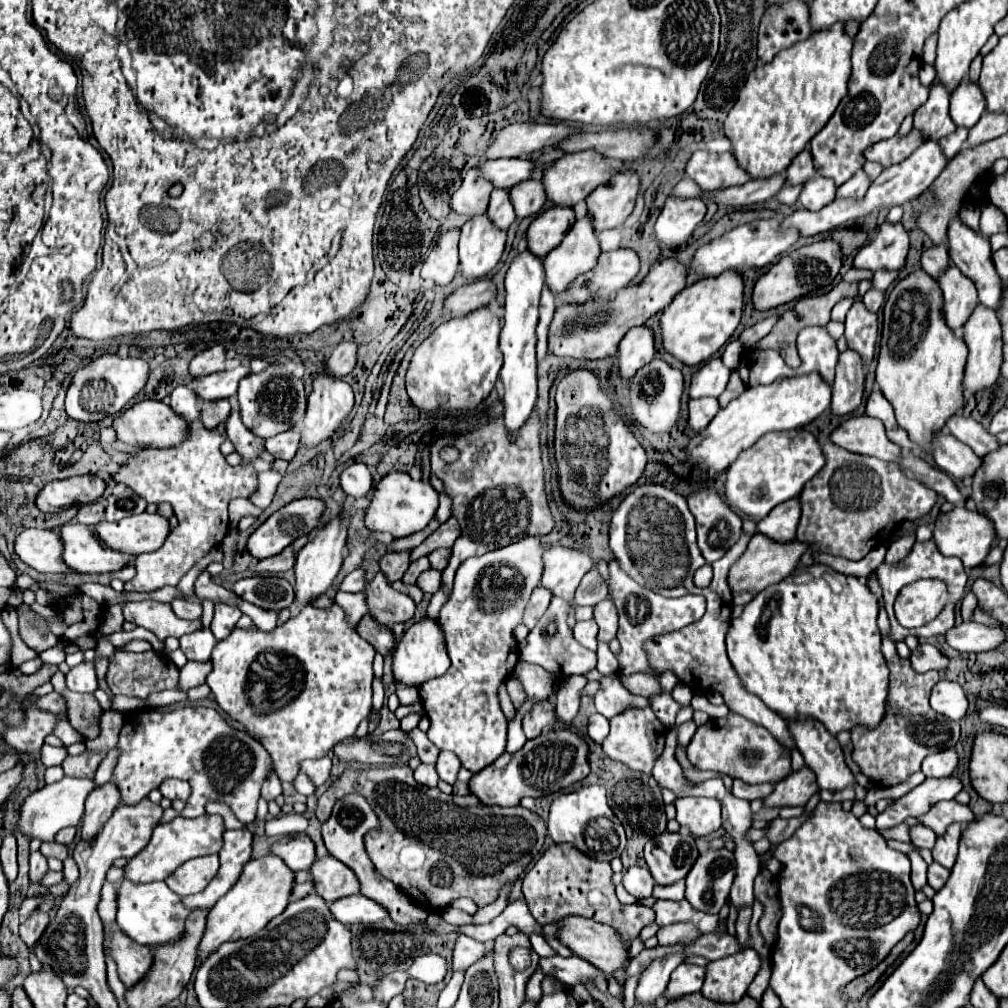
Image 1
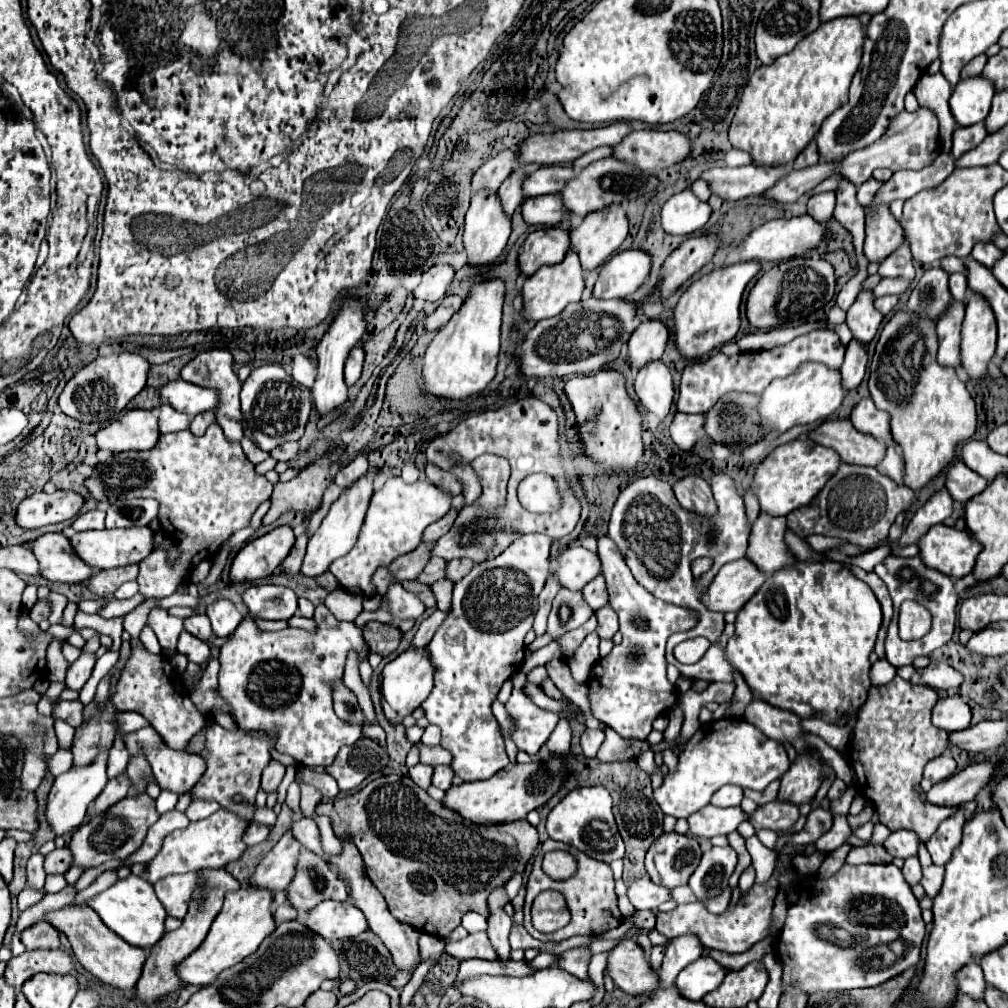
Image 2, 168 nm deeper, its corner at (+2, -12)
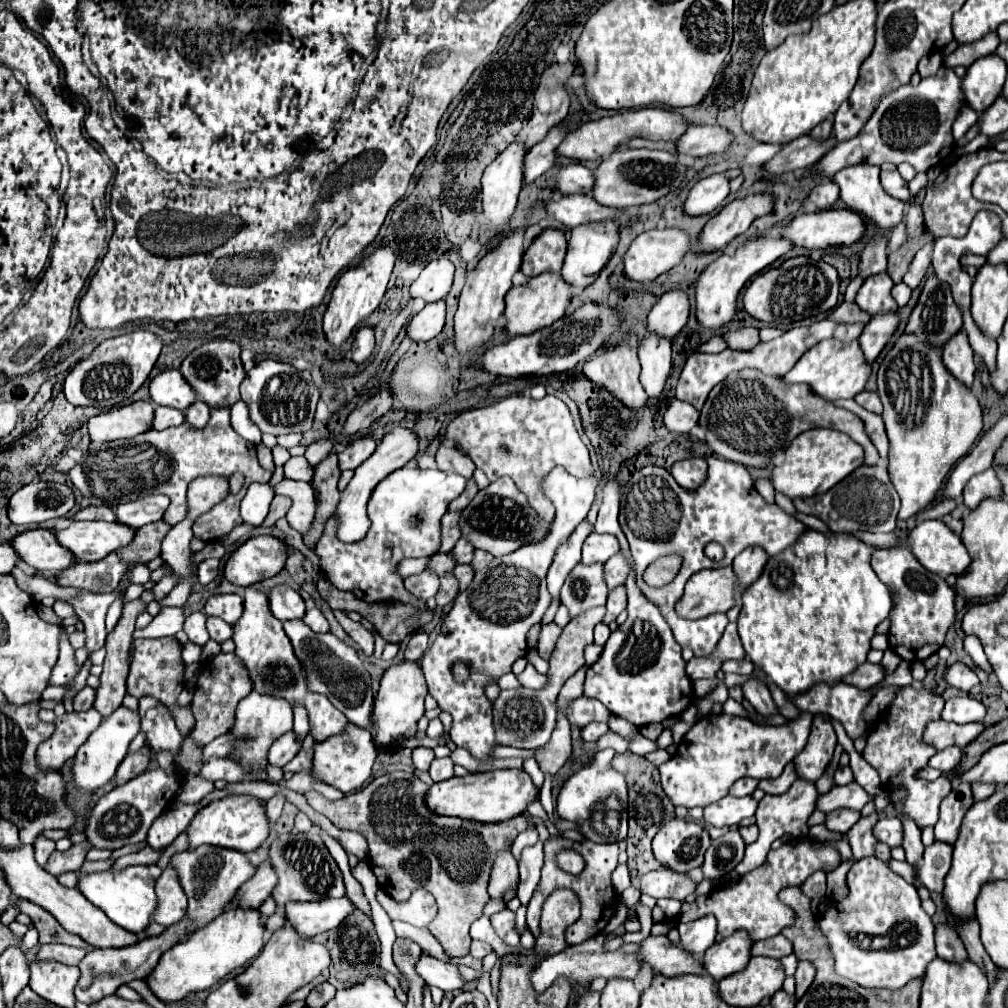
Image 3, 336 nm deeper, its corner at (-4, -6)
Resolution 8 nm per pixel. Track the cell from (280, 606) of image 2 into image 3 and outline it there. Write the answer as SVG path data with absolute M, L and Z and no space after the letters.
M276 586L268 594L268 598L270 598L272 614L278 620L286 622L286 620L300 620L300 618L304 618L306 606L304 606L304 600L298 594L298 590L292 590L288 586Z

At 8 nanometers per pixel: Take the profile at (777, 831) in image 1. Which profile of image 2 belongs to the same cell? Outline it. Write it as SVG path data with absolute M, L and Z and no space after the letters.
M818 808L818 810L814 810L814 812L808 814L804 828L802 828L800 832L792 834L792 838L790 838L788 844L808 846L808 844L816 842L816 840L818 840L824 832L828 832L830 828L832 828L832 814L830 814L828 810Z

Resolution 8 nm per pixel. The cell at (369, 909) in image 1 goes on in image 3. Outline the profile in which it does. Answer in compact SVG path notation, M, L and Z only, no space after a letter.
M346 896L318 902L288 902L284 906L286 922L304 938L314 938L320 932L338 928L354 910L354 904Z

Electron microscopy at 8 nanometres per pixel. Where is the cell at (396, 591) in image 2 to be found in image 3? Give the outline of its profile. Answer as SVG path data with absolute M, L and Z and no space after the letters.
M424 570L424 572L416 574L416 576L408 576L408 578L404 580L404 586L406 586L406 590L412 592L414 596L428 600L428 598L436 596L436 592L438 592L438 588L440 588L440 580L438 580L438 574L436 574L436 572Z

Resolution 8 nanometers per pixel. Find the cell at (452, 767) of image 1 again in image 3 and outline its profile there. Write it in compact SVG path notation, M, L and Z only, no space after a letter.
M434 758L434 762L430 764L430 776L434 782L442 782L450 776L454 776L454 770L452 770L452 760L450 758Z

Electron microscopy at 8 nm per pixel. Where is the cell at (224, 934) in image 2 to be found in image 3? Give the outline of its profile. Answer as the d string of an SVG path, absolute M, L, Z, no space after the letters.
M236 908L236 910L224 912L222 916L206 924L200 932L192 934L186 942L178 942L174 948L170 948L160 958L154 972L148 976L148 988L164 1004L182 1002L186 996L194 992L210 990L228 972L256 958L262 946L264 946L264 926L260 922L258 910L244 912Z

